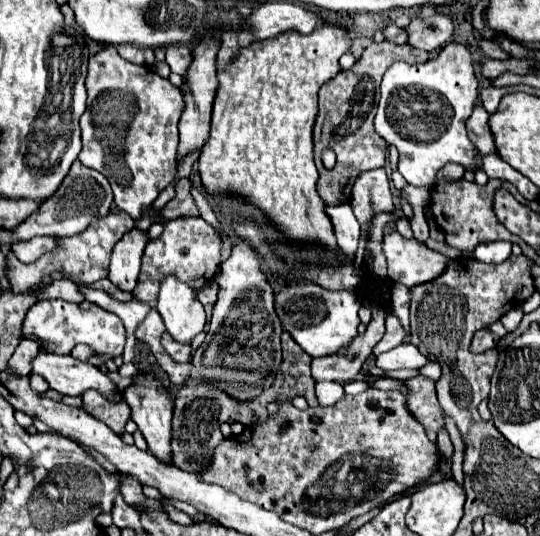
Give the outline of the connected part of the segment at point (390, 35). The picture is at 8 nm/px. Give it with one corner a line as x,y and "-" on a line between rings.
390,24
384,28
384,38
392,44
406,44
408,42
408,36
404,36
404,30
398,28
396,24

